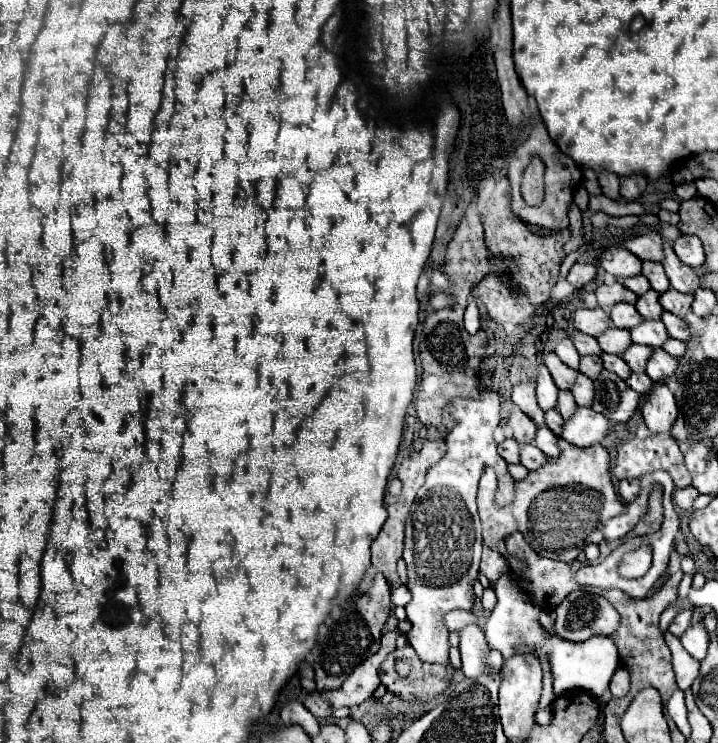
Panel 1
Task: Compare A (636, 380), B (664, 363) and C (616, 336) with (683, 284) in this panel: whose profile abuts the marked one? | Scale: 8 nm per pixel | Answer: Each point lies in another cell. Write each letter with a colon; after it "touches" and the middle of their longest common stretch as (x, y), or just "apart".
A: apart
B: apart
C: apart

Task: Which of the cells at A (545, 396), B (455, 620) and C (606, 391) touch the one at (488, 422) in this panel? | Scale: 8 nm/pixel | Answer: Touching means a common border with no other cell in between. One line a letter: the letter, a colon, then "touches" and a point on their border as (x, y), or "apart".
A: apart
B: touches (450, 611)
C: apart

